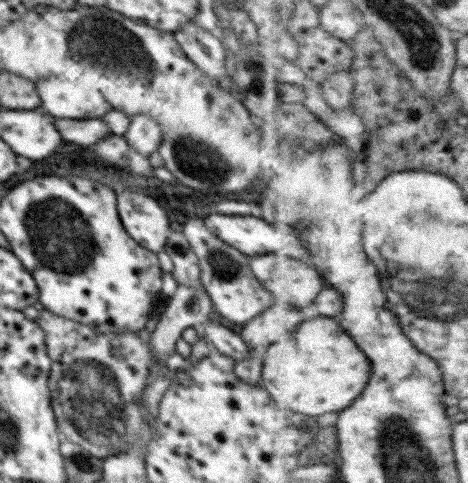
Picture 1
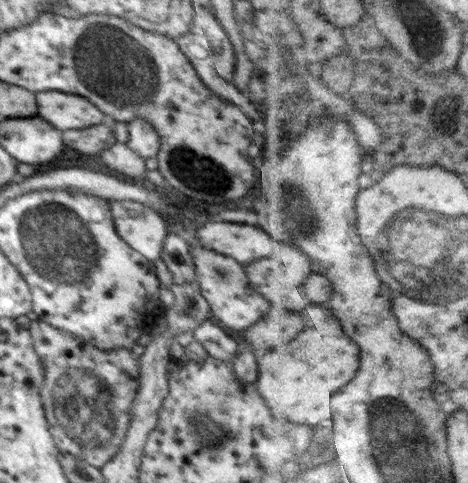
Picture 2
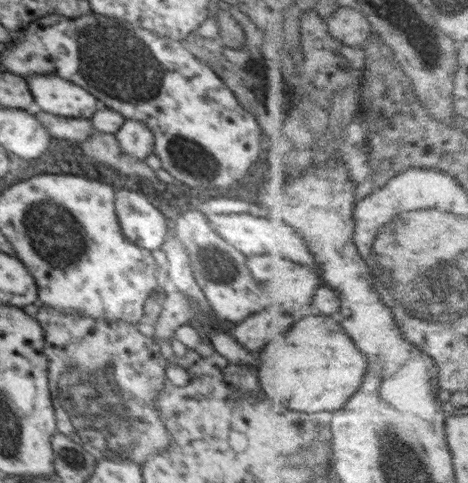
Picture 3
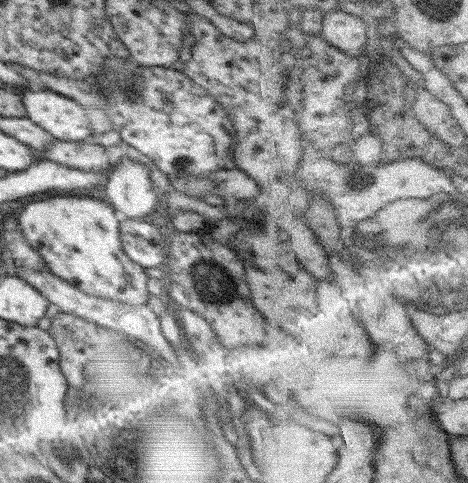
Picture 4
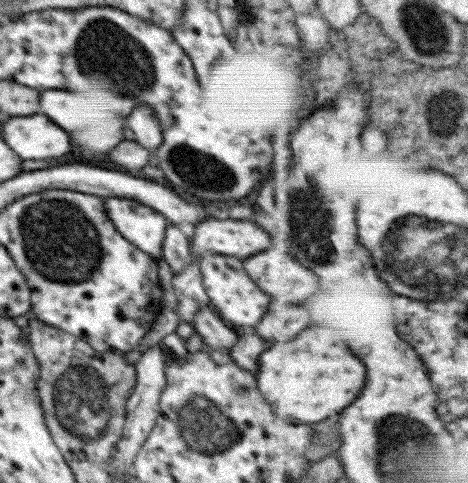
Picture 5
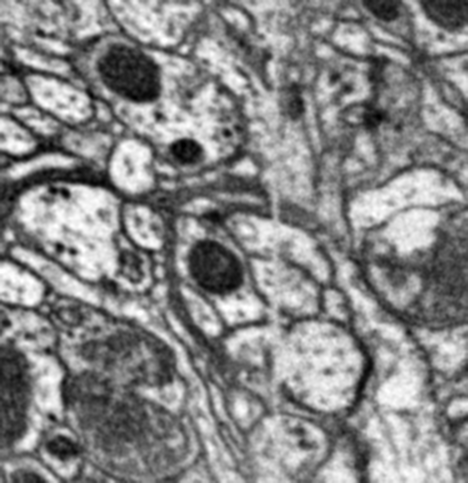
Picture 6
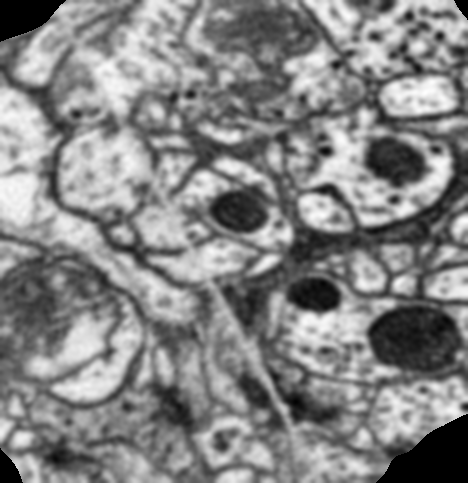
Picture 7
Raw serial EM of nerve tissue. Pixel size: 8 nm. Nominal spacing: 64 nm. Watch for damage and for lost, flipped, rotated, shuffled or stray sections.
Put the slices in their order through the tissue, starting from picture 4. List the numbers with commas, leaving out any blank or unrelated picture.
4, 6, 7, 3, 1, 2, 5

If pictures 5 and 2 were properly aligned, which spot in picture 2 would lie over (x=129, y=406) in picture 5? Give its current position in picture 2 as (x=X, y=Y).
(x=127, y=408)

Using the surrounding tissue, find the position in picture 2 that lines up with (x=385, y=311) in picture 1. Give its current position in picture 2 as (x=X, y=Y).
(x=376, y=298)

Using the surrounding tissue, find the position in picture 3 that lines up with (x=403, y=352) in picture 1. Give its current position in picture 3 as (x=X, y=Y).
(x=397, y=350)

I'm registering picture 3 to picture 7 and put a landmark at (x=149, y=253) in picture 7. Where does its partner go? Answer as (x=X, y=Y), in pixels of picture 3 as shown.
(x=314, y=273)

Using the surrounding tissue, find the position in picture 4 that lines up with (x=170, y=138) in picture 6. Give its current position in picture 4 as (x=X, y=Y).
(x=167, y=153)

